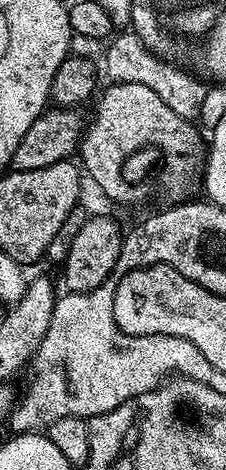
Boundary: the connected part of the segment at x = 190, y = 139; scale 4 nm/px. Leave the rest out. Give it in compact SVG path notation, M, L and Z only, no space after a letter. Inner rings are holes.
M110 83L108 87L96 97L93 121L90 124L88 121L79 145L80 163L88 179L90 176L97 183L103 195L121 204L141 200L145 196L149 148L157 147L161 151L162 190L173 202L192 197L189 195L202 179L207 155L207 140L201 137L202 129L192 119L175 114L149 86Z

